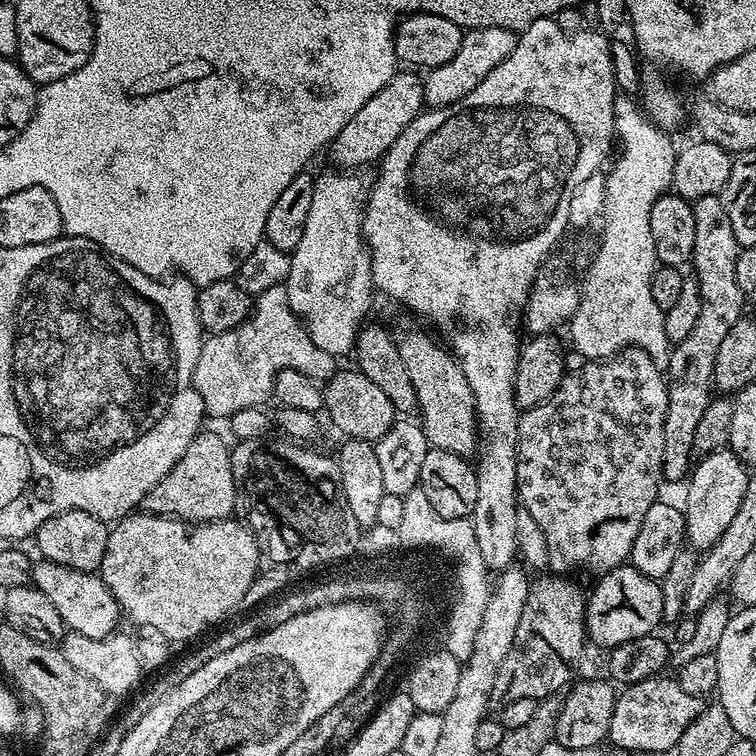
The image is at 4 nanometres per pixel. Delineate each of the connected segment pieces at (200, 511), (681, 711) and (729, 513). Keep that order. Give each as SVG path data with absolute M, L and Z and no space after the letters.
M201 430L186 446L186 454L144 495L143 507L153 516L170 516L189 525L212 524L215 520L226 520L233 515L232 507L238 504L238 485L232 473L232 454L229 441L224 441L216 432Z
M653 678L637 684L629 684L617 695L614 714L610 718L607 739L622 748L632 750L660 751L673 747L682 730L694 722L698 713L704 711L705 701L695 692L682 690L675 679Z
M729 448L703 455L698 461L687 481L689 484L686 506L684 505L685 537L689 541L704 540L704 543L711 544L722 537L737 514L747 490L749 473L740 457Z

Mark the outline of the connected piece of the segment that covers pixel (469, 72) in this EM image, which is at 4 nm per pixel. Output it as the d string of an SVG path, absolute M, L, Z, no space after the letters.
M473 28L465 31L462 50L458 50L458 54L454 54L454 58L446 62L446 66L431 69L423 77L425 105L429 109L445 108L466 98L466 94L473 92L490 74L490 70L494 70L494 66L510 58L517 39L517 33L509 28Z

